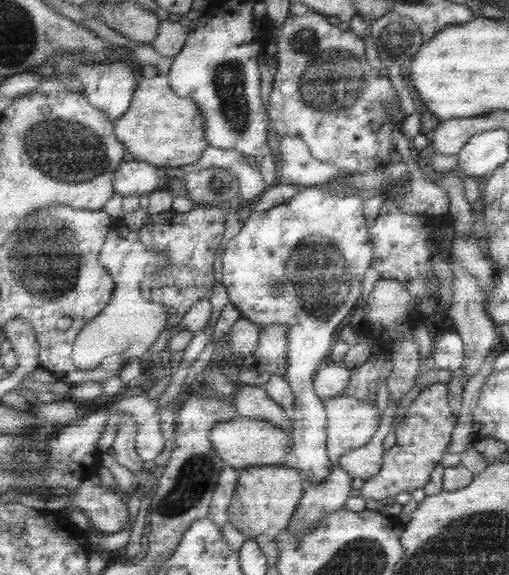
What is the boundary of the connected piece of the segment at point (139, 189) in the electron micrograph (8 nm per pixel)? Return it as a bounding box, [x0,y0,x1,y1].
[115,158,158,196]

